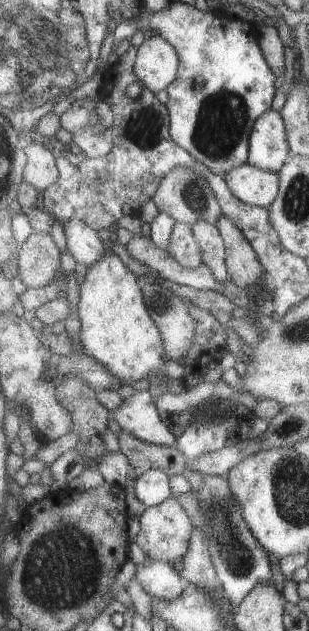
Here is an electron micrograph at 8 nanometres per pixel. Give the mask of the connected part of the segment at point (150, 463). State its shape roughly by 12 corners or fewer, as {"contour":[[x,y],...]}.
{"contour":[[122,430],[120,453],[128,478],[150,469],[183,476],[189,466],[174,446],[146,443]]}

